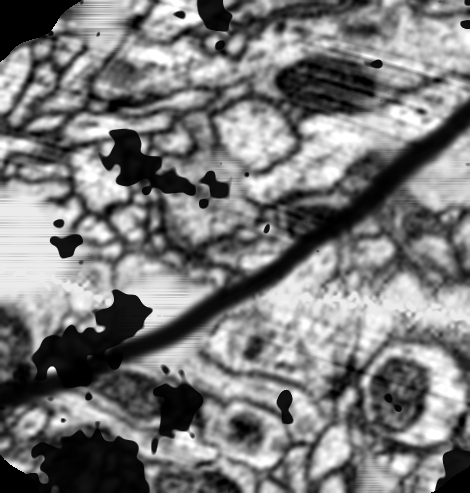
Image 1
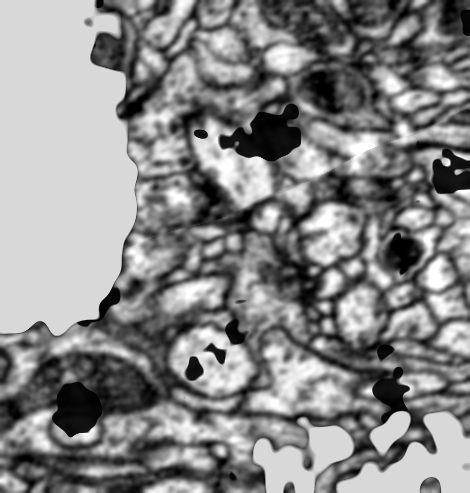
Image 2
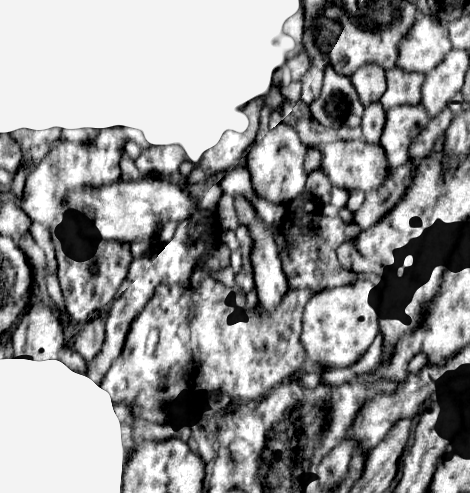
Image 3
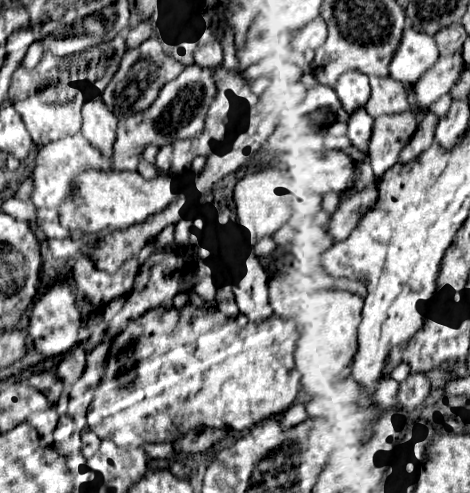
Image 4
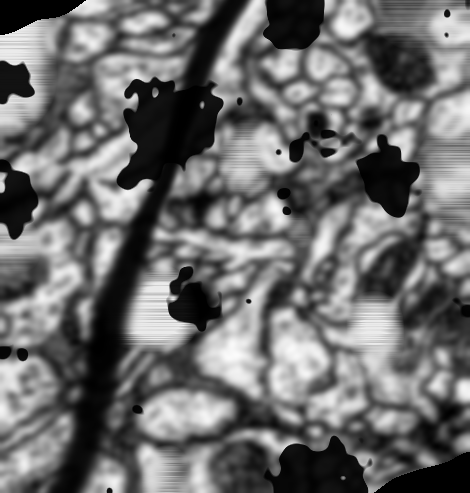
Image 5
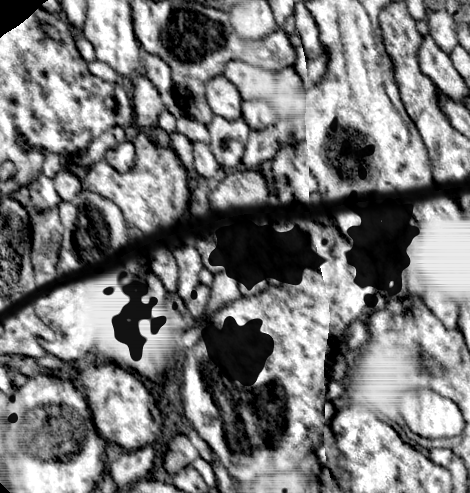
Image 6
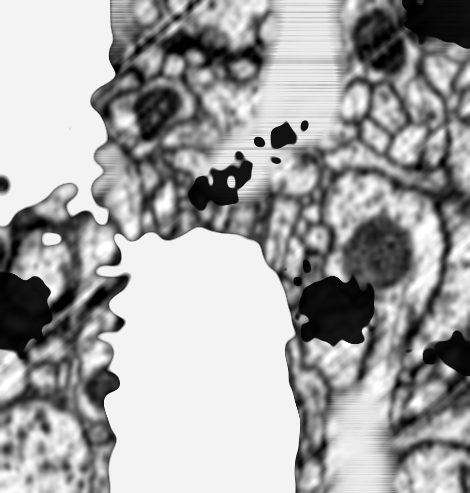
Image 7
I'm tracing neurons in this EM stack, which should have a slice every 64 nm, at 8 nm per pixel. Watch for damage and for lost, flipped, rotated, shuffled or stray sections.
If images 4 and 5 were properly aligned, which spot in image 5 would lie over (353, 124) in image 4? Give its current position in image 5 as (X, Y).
(304, 100)

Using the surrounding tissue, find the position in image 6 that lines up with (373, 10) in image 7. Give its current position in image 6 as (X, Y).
(169, 15)

